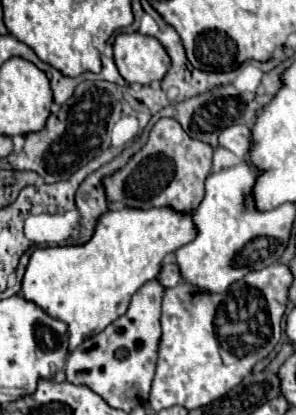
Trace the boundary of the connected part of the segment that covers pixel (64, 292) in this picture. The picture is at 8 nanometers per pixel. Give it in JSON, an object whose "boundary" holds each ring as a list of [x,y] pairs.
{"boundary":[[[152,207],[152,209],[118,209],[108,211],[100,217],[96,225],[94,237],[84,245],[68,245],[68,247],[44,247],[36,249],[30,257],[30,263],[22,281],[22,295],[40,305],[52,317],[58,317],[68,323],[70,333],[70,351],[76,349],[84,339],[100,333],[108,323],[122,317],[132,301],[132,295],[150,279],[156,279],[162,269],[162,261],[166,255],[176,253],[180,247],[190,243],[198,235],[198,229],[192,221],[190,213],[180,213],[172,207]]]}

